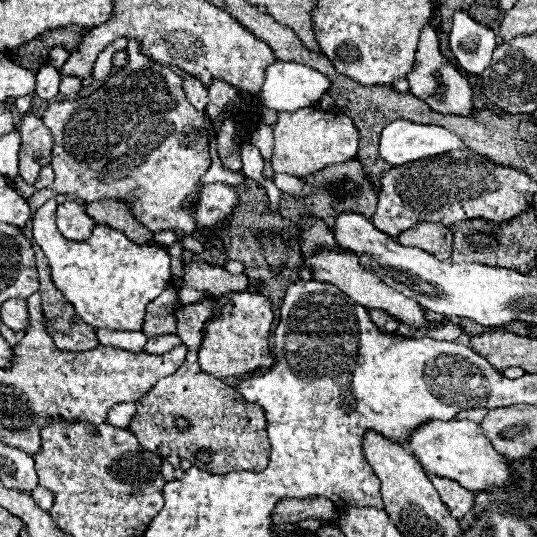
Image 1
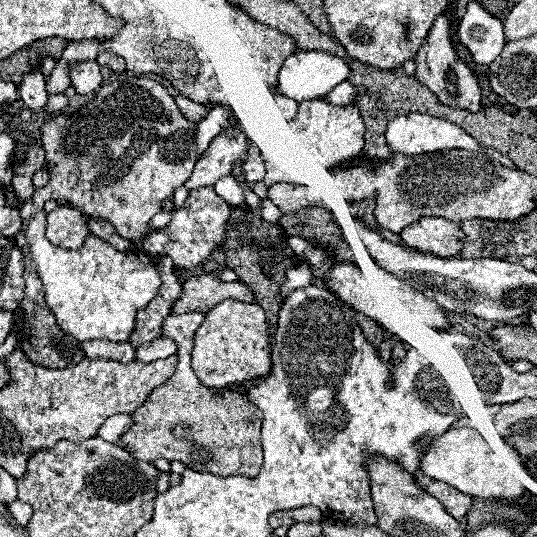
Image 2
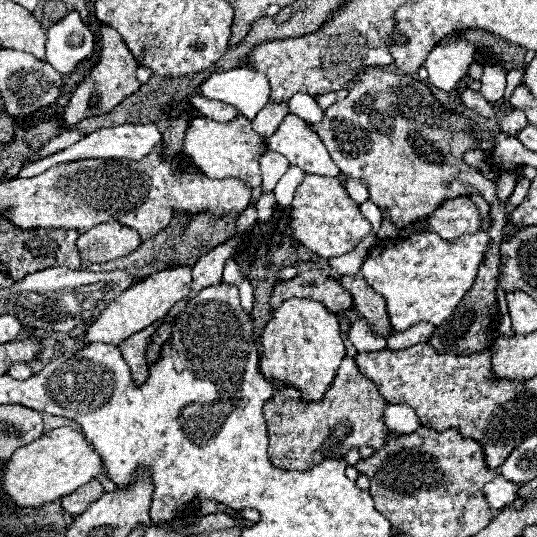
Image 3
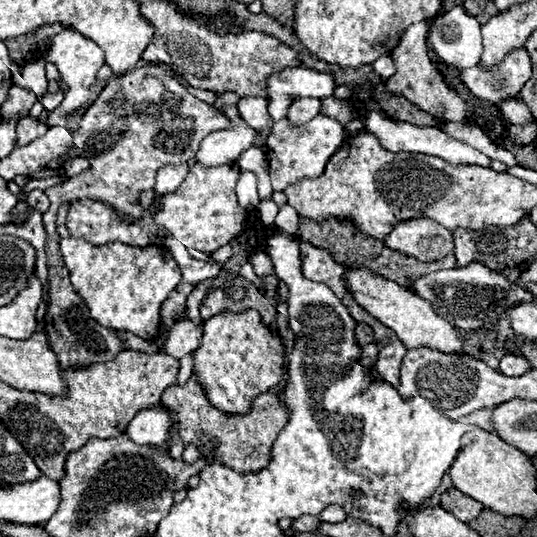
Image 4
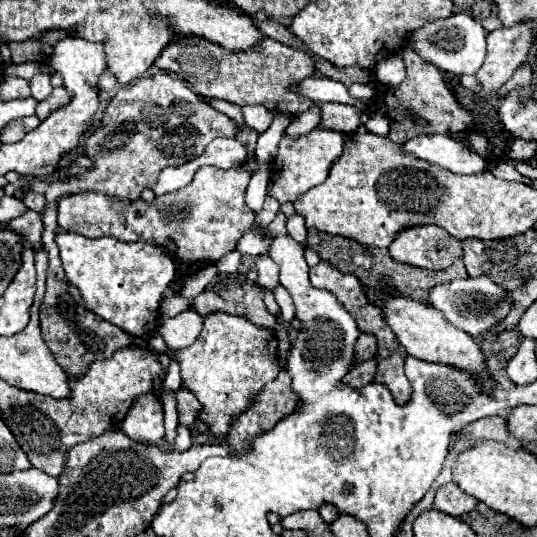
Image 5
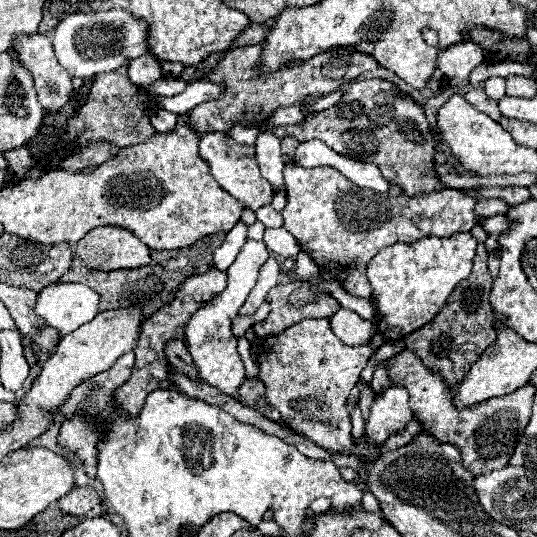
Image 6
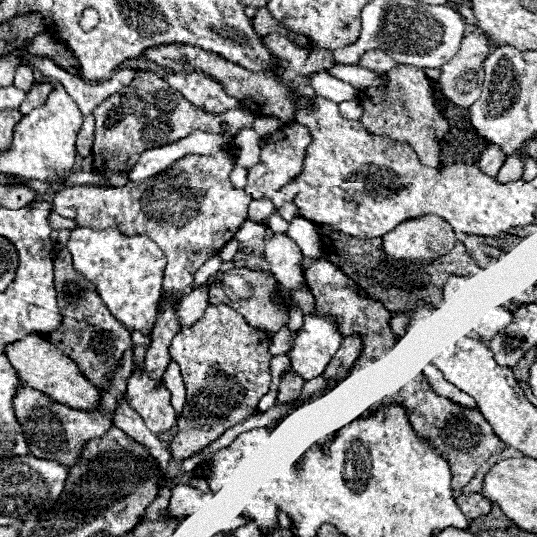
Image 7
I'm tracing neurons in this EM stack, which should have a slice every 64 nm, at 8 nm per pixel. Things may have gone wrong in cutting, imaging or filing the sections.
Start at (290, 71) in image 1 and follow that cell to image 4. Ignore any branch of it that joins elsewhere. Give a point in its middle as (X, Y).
(299, 81)

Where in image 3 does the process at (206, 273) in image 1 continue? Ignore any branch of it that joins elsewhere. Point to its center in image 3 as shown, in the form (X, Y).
(329, 292)

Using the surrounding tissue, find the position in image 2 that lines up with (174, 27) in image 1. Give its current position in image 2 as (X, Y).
(163, 36)

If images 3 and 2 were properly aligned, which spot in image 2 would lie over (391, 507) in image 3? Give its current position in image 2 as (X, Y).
(133, 517)

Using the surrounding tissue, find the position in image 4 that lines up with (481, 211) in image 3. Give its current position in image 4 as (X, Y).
(62, 217)

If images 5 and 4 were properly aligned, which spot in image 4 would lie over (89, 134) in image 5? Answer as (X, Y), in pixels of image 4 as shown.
(82, 128)

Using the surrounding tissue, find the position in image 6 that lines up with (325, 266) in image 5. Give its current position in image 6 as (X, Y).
(211, 266)

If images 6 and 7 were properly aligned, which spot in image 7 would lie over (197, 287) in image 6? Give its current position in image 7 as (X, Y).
(337, 274)

